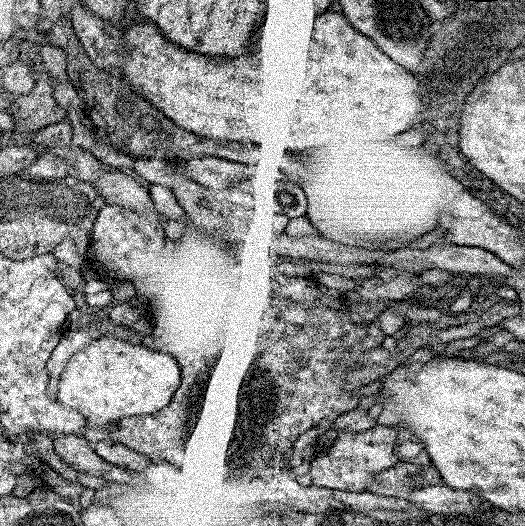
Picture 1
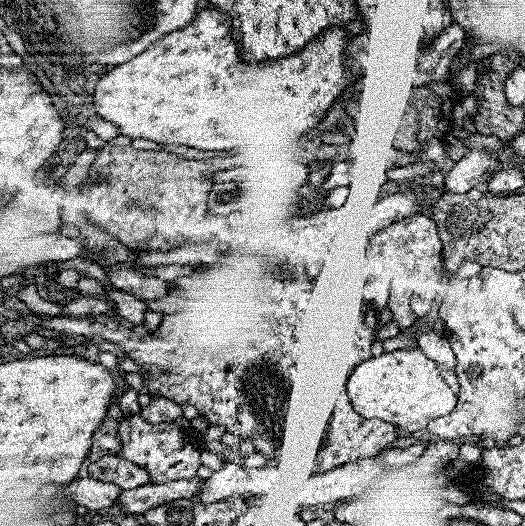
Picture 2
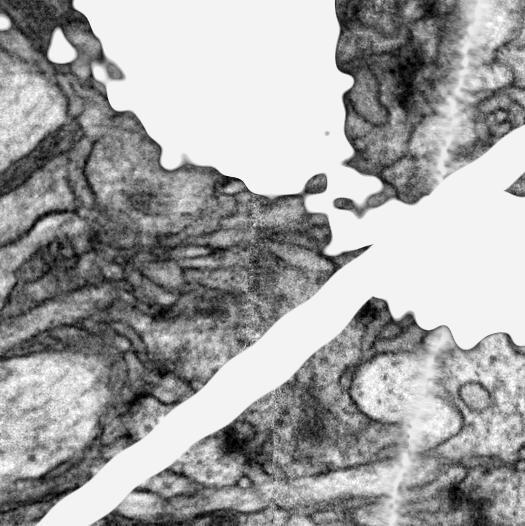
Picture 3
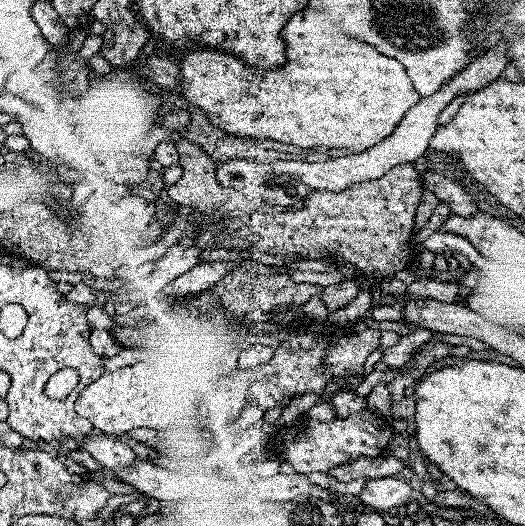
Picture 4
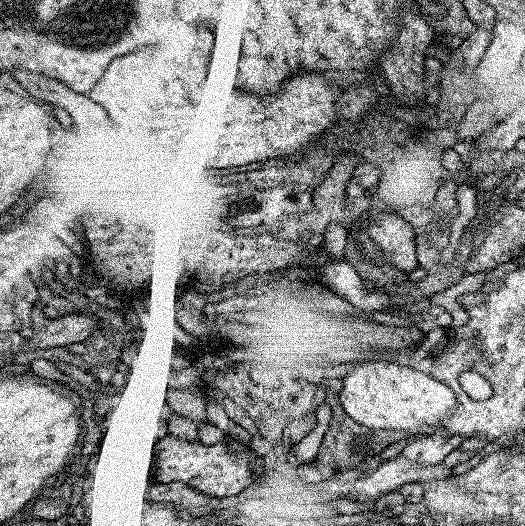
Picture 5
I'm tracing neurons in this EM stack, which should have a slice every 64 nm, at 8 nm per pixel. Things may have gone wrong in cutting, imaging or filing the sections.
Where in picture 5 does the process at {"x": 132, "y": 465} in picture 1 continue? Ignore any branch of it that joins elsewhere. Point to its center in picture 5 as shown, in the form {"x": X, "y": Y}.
{"x": 430, "y": 451}

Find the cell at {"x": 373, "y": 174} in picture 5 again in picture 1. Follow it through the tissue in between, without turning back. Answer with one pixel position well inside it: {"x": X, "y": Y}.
{"x": 264, "y": 337}

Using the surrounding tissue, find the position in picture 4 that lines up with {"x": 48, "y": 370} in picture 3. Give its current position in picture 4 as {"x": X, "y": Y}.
{"x": 468, "y": 377}

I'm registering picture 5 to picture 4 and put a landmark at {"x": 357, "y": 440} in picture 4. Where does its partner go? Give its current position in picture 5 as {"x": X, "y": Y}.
{"x": 181, "y": 465}

